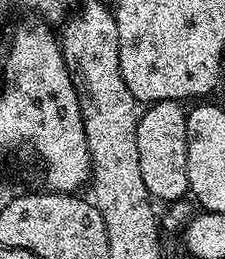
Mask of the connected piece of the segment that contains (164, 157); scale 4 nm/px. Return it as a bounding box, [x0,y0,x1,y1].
[137,101,189,202]

